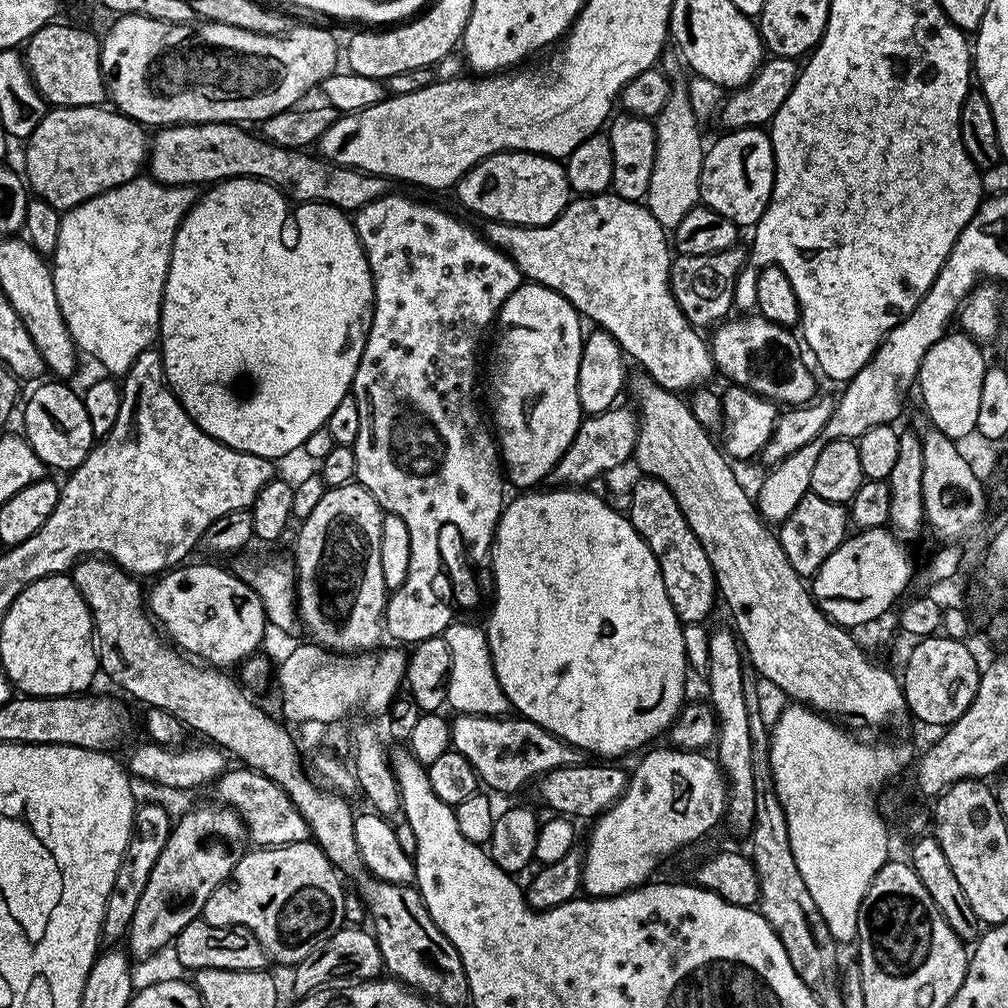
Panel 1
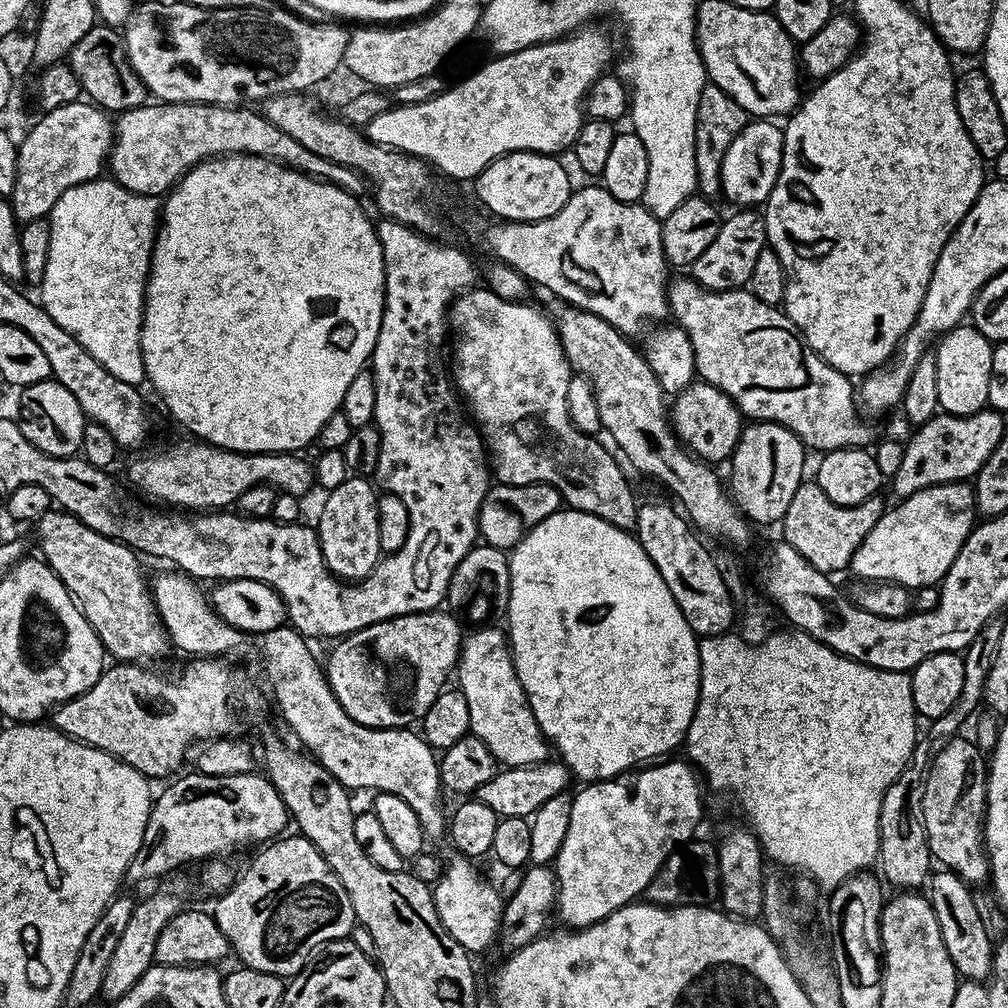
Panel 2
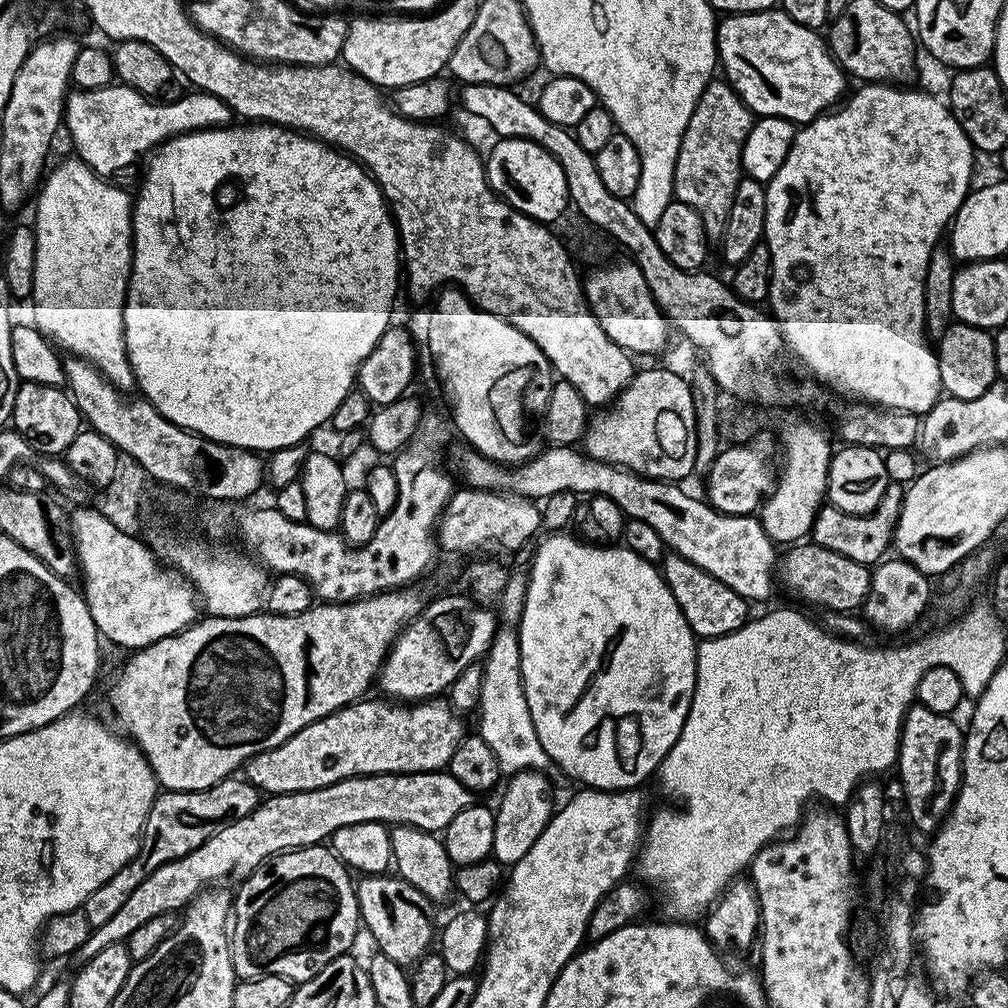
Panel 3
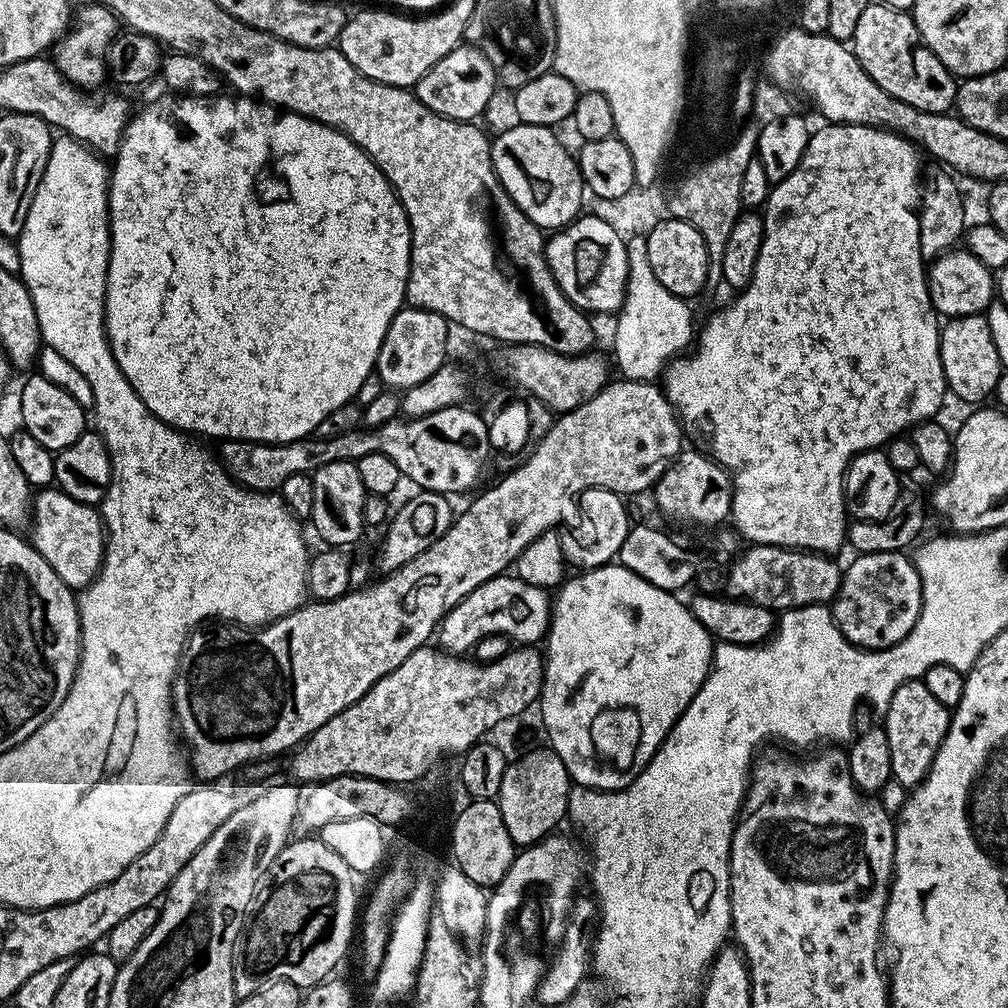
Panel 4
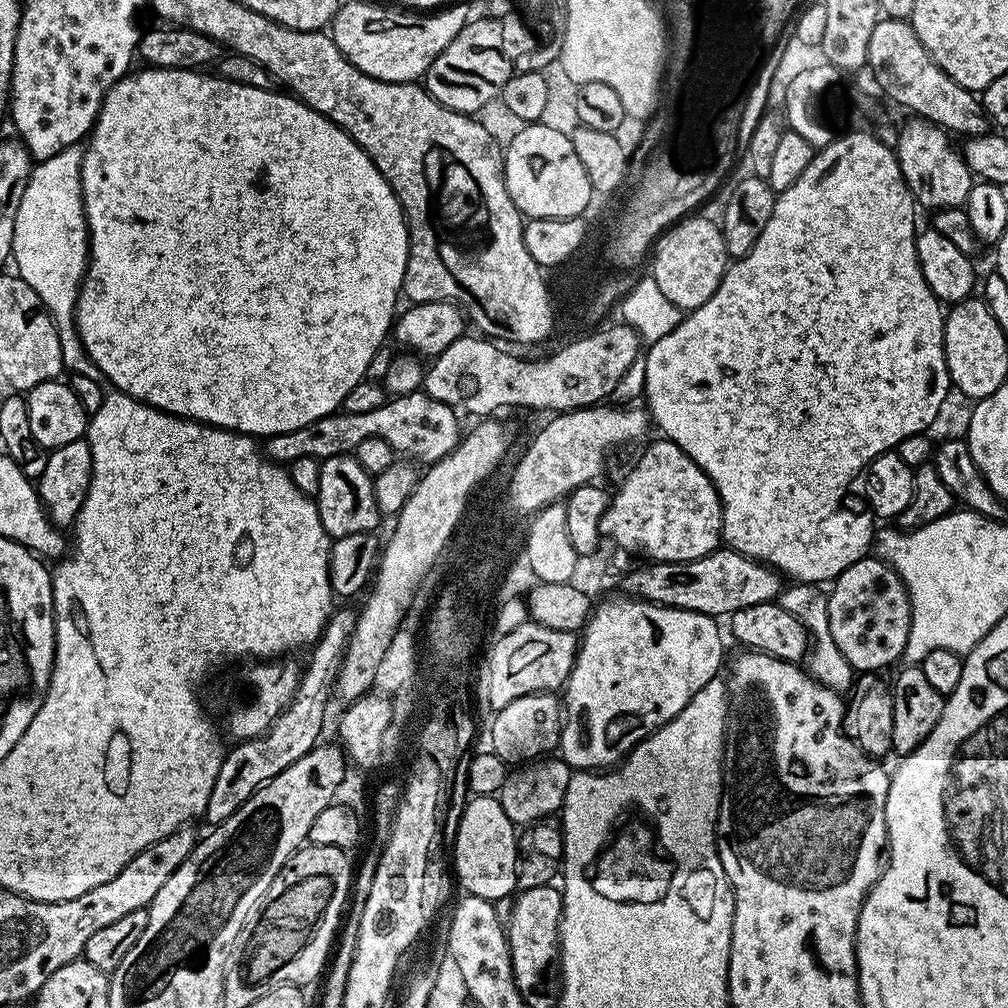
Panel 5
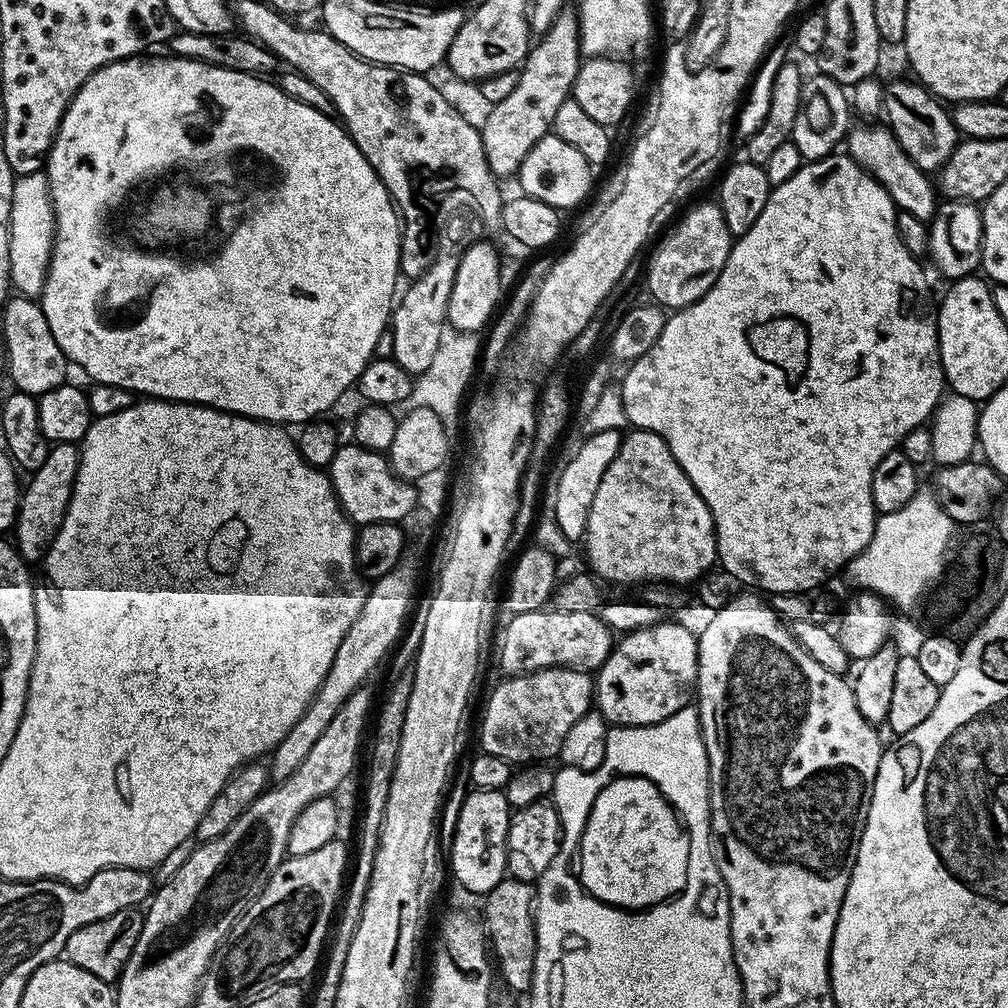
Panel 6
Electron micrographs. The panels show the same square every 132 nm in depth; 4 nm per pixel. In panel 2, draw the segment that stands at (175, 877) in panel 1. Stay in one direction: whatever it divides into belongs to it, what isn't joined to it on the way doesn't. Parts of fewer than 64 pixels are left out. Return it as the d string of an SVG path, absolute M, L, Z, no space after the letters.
M168 888L137 903L134 914L130 914L130 923L110 957L110 966L106 966L106 976L102 978L101 984L103 999L106 998L109 1002L121 1000L134 986L134 982L138 982L142 974L146 974L146 970L154 963L154 945L158 942L158 934L162 934L162 926L166 926L166 922L170 922L170 918L174 918L181 908L179 894Z

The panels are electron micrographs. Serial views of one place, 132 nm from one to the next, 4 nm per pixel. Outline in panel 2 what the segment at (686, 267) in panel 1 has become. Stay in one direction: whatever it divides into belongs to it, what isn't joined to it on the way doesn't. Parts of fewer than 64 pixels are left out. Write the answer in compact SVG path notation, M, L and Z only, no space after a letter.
M736 210L732 217L725 219L718 230L718 238L694 258L690 265L691 279L708 288L711 292L731 292L747 285L750 274L754 274L754 262L758 262L758 254L768 247L768 235L764 225L764 217L756 210Z

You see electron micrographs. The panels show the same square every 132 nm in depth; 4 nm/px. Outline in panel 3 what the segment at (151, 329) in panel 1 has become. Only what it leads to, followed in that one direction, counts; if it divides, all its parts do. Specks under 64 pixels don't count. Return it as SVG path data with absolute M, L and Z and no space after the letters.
M71 159L62 161L52 173L49 171L43 177L42 187L35 197L36 253L30 300L36 305L32 308L31 319L34 321L34 327L43 336L47 336L57 349L88 360L112 385L128 394L136 388L124 341L124 299L128 293L128 279L132 273L134 200L118 185L112 184L116 182L109 182L97 174L93 168L86 166L83 160Z

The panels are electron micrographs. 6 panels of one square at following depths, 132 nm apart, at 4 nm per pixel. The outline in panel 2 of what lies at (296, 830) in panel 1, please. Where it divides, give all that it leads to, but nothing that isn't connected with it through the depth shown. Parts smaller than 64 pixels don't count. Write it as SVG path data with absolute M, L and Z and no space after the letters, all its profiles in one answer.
M252 772L237 776L191 775L173 779L173 784L155 797L142 846L128 867L127 883L164 876L191 860L204 862L228 854L224 852L239 844L263 845L277 839L290 824L288 807L267 775L256 776Z

